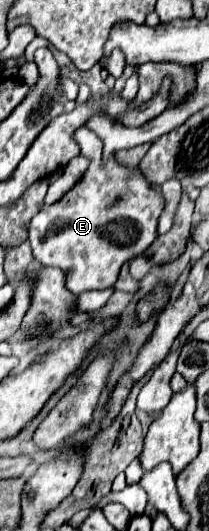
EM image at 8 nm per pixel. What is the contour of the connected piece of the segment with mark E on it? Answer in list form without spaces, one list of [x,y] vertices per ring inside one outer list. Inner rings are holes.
[[[80,126],[74,132],[74,140],[82,148],[82,154],[88,156],[92,162],[88,170],[84,172],[82,180],[76,182],[76,186],[64,194],[58,202],[44,206],[30,222],[30,234],[28,242],[32,244],[34,258],[44,266],[58,266],[68,276],[68,290],[74,294],[82,294],[86,290],[104,290],[116,284],[120,276],[120,268],[130,262],[136,256],[142,256],[152,242],[156,240],[158,232],[158,218],[166,206],[162,194],[154,190],[150,184],[146,184],[146,178],[132,168],[120,166],[114,158],[110,158],[102,166],[102,140],[88,130],[86,126]]]

